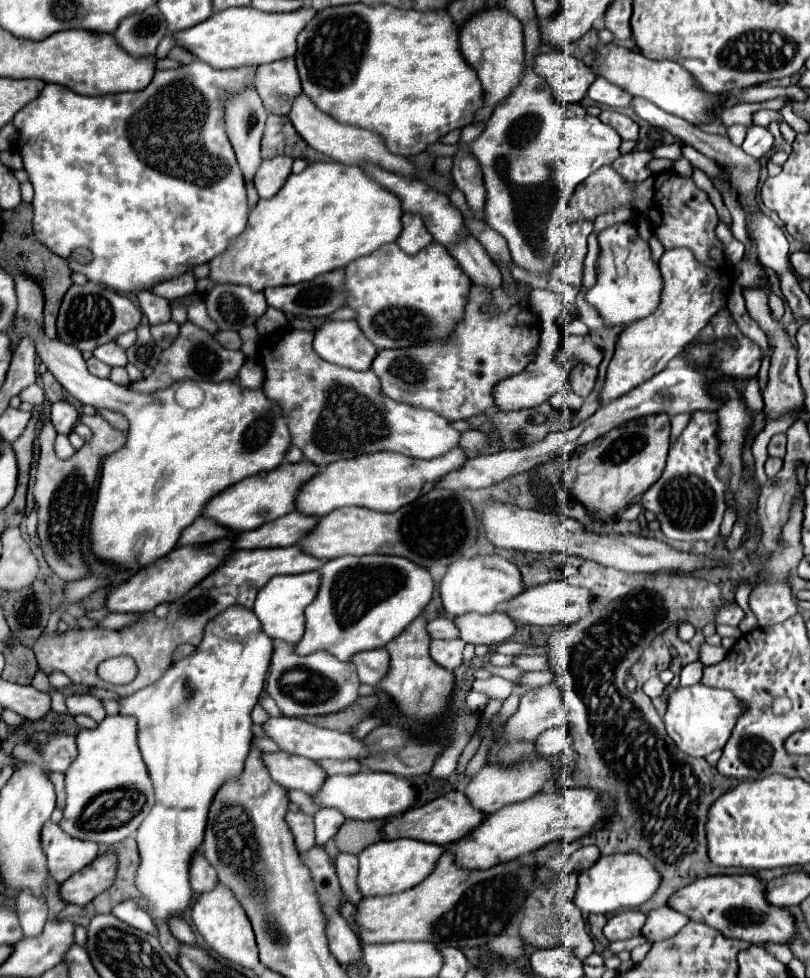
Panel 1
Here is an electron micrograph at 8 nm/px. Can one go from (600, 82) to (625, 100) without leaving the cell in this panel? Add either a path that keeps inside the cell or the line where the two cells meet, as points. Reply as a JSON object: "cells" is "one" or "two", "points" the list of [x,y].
{"cells":"one","points":[[618,102]]}

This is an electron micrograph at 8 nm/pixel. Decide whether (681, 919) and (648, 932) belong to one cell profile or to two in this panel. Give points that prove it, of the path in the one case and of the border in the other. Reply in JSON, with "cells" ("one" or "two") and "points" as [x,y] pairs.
{"cells":"one","points":[[662,922]]}

